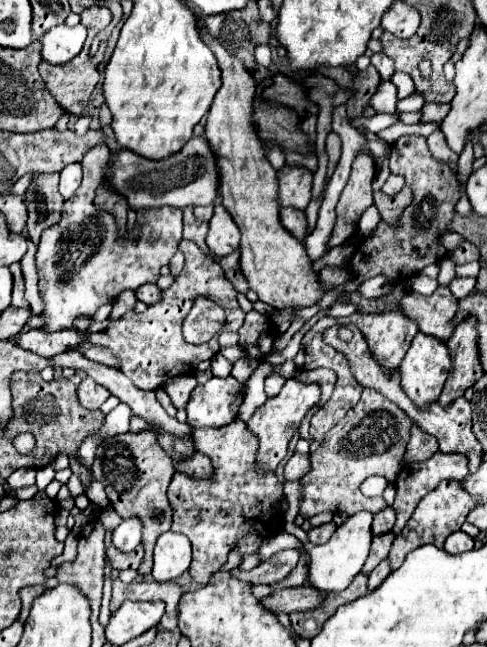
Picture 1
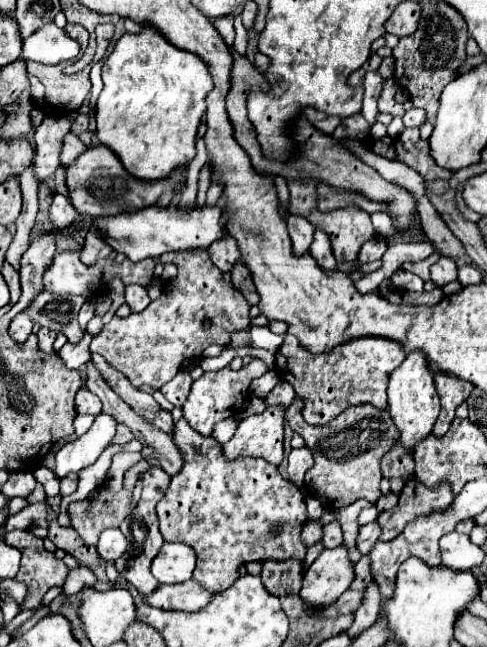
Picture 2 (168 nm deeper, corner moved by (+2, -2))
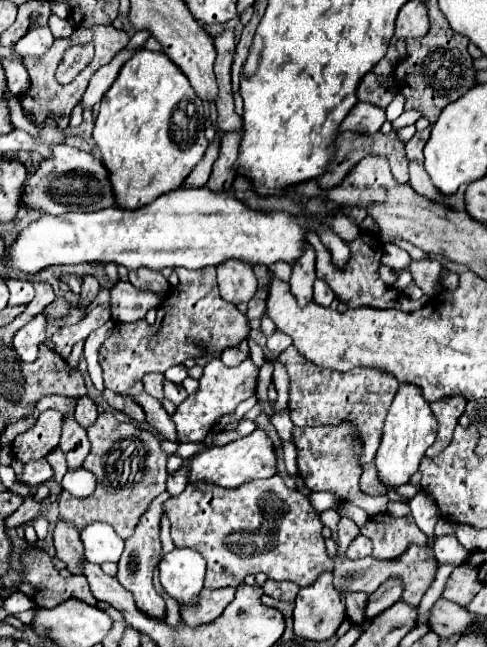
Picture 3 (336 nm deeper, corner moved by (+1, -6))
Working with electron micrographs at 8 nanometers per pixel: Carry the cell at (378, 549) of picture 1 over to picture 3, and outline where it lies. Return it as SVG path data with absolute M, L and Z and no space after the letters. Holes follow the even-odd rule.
M350 592L350 594L344 596L346 614L348 614L348 618L350 618L354 624L360 624L360 622L366 620L366 616L364 616L366 600L368 600L368 596L366 596L364 592Z

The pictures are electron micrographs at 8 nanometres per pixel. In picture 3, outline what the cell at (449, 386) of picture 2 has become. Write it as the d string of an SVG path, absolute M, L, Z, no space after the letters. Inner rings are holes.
M446 396L438 402L432 402L432 412L436 414L440 428L438 428L436 442L426 450L426 456L434 458L450 444L458 418L464 414L464 406L466 406L466 398L462 398L462 396Z

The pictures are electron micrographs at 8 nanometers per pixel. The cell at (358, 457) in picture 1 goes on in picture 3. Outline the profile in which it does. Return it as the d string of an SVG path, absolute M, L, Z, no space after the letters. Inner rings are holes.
M340 422L338 426L318 426L318 428L294 428L294 444L298 448L298 468L304 484L314 492L332 492L342 502L350 502L376 516L386 512L388 496L370 496L360 490L362 464L358 460L362 442L356 426L352 422Z

